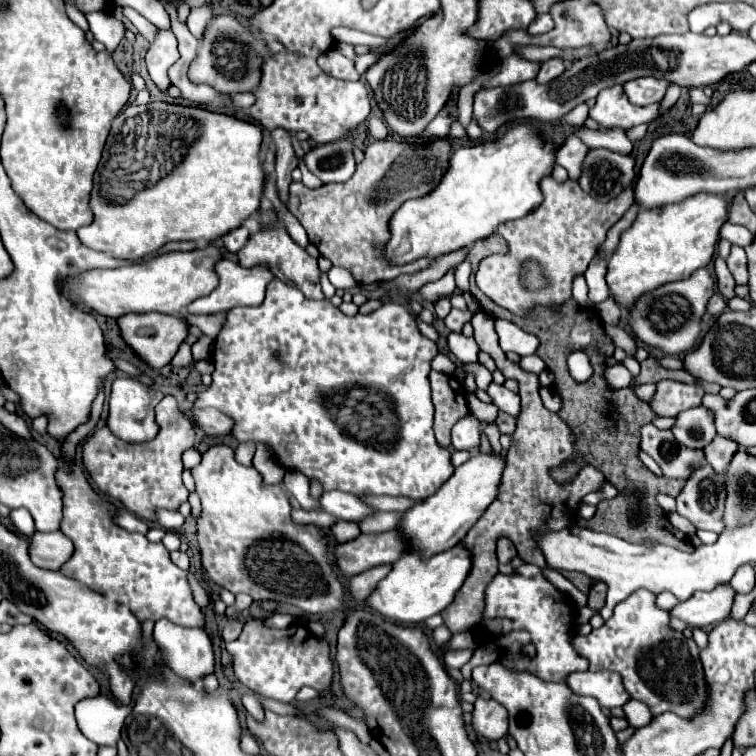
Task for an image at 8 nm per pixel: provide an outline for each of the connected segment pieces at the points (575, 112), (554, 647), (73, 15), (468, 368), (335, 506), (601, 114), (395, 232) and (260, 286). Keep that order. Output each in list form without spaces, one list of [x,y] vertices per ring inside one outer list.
[[[578,104],[568,114],[562,116],[562,122],[572,124],[572,126],[582,126],[586,118],[588,118],[588,106],[586,104]]]
[[[522,564],[508,576],[496,574],[492,582],[486,586],[484,598],[486,606],[482,612],[482,620],[508,618],[520,630],[526,630],[530,634],[530,642],[536,646],[536,656],[528,664],[530,674],[542,680],[564,680],[572,672],[588,670],[588,660],[580,656],[572,646],[572,638],[576,636],[574,630],[576,604],[570,600],[568,594],[560,592],[542,574],[542,568],[534,564]]]
[[[67,5],[66,14],[69,19],[78,27],[80,27],[84,32],[89,30],[89,25],[86,17],[78,9],[74,8],[74,6]]]
[[[462,364],[462,368],[464,368],[466,374],[470,374],[470,372],[476,374],[476,384],[478,384],[480,390],[486,390],[488,384],[492,382],[492,374],[490,374],[488,368],[482,366],[482,364]]]
[[[324,490],[318,502],[320,502],[322,510],[330,512],[332,516],[336,516],[340,520],[358,522],[364,516],[374,514],[374,508],[366,506],[364,502],[360,502],[358,496],[346,494],[346,492],[340,492],[340,490]]]
[[[620,84],[604,88],[596,96],[596,104],[590,108],[590,118],[596,120],[602,128],[622,128],[630,130],[638,124],[652,122],[658,116],[658,106],[634,106],[626,98]]]
[[[514,122],[508,126],[506,134],[498,136],[492,142],[480,142],[474,146],[458,148],[450,158],[450,170],[446,172],[446,178],[442,178],[438,190],[434,190],[434,194],[426,198],[404,202],[398,208],[398,214],[394,214],[394,218],[390,220],[392,238],[386,244],[386,258],[394,264],[406,264],[422,256],[436,258],[490,236],[496,230],[496,226],[506,220],[524,218],[542,202],[544,196],[540,190],[540,180],[552,174],[554,164],[556,164],[554,142],[544,138],[532,124]]]
[[[232,260],[218,262],[220,284],[212,290],[212,294],[194,300],[188,306],[190,314],[214,314],[232,308],[220,306],[258,306],[264,300],[264,292],[268,282],[274,278],[268,266],[252,266],[242,268]]]

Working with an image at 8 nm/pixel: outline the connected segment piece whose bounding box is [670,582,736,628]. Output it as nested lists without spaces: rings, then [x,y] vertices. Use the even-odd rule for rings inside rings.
[[[726,582],[726,584],[718,584],[714,590],[710,592],[698,592],[694,594],[690,600],[680,602],[670,616],[676,616],[680,620],[684,620],[688,626],[710,626],[710,624],[718,624],[724,618],[730,616],[732,604],[734,604],[734,588]]]

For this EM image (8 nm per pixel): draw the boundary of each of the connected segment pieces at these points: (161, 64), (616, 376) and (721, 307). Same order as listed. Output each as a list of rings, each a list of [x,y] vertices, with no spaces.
[[[158,30],[154,42],[148,48],[146,54],[146,66],[150,72],[150,78],[156,82],[156,86],[166,92],[170,86],[168,68],[178,60],[178,48],[176,48],[176,36],[172,30]]]
[[[616,364],[616,366],[606,368],[606,380],[608,380],[608,384],[610,384],[612,388],[630,386],[632,378],[634,378],[634,376],[630,374],[630,370],[628,370],[626,366],[622,366],[622,364]]]
[[[716,292],[716,294],[710,298],[710,302],[708,302],[708,312],[714,314],[714,316],[720,316],[724,310],[726,310],[726,300],[722,298],[722,294]]]

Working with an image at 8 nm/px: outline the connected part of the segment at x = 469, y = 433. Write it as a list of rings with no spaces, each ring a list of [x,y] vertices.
[[[466,414],[452,428],[452,448],[454,450],[476,450],[480,446],[482,422],[474,414]]]

